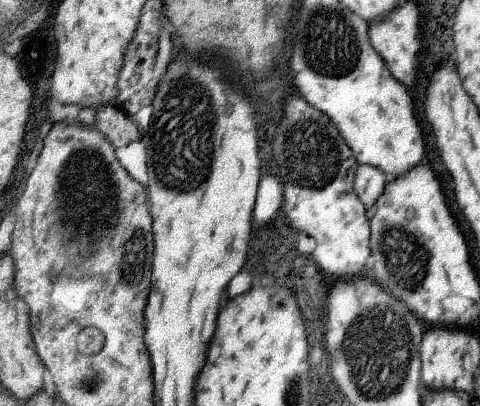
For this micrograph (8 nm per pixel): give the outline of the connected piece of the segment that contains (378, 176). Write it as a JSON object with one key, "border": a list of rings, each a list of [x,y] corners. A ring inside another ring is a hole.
{"border":[[[358,165],[358,177],[354,179],[354,193],[358,195],[358,201],[362,201],[366,211],[376,203],[384,187],[386,187],[386,177],[380,169],[370,165]]]}

